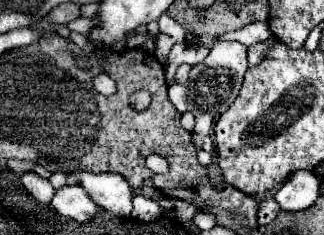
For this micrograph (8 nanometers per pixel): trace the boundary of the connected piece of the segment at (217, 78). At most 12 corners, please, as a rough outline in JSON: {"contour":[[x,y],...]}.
{"contour":[[218,40],[172,84],[174,108],[196,116],[194,146],[236,100],[248,46]]}

